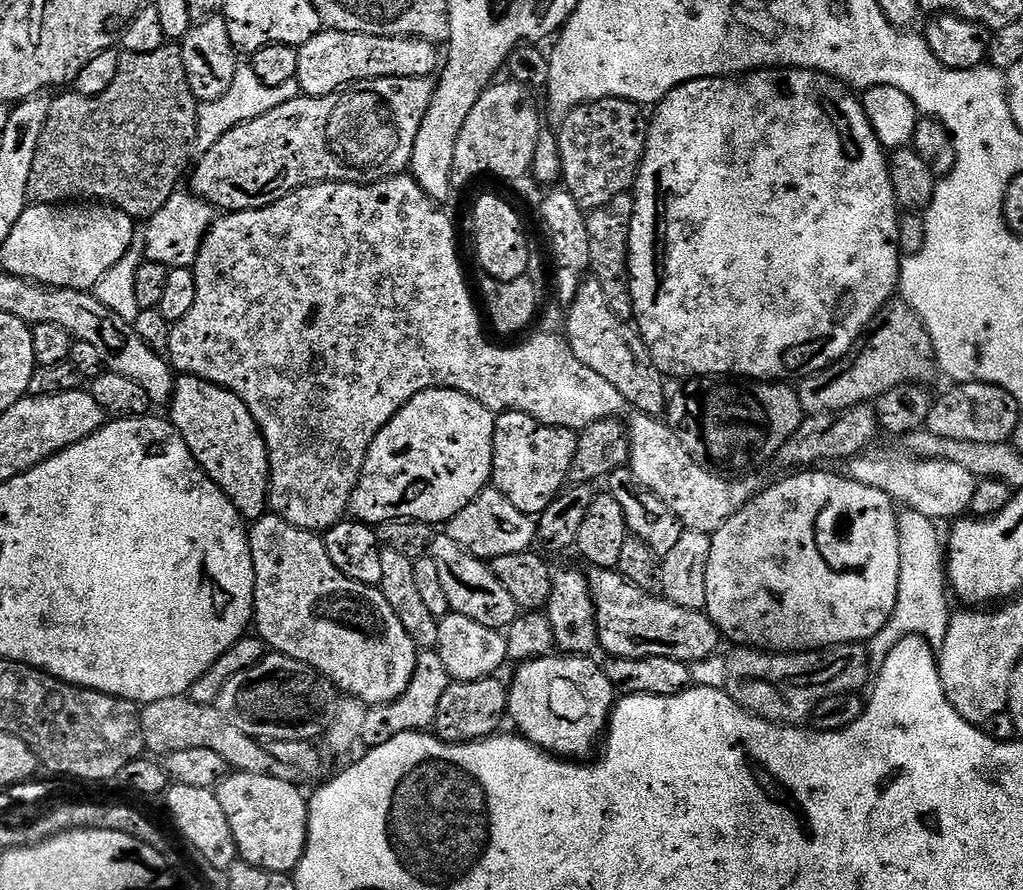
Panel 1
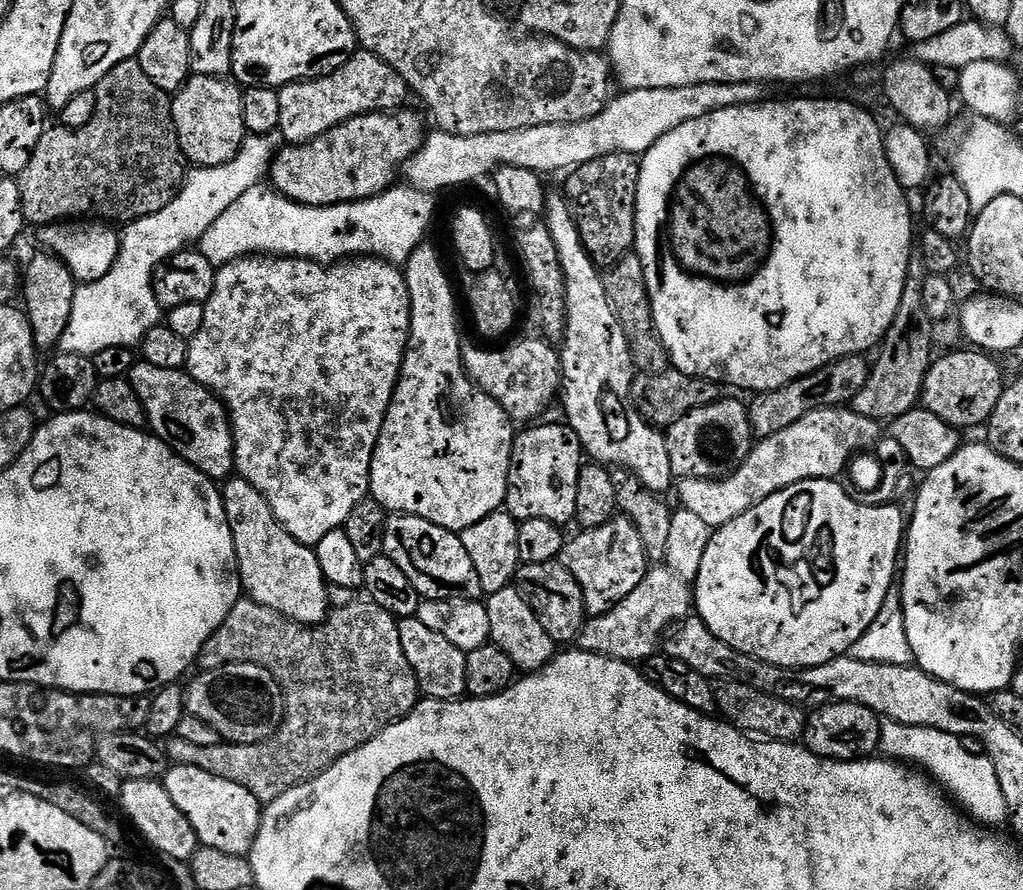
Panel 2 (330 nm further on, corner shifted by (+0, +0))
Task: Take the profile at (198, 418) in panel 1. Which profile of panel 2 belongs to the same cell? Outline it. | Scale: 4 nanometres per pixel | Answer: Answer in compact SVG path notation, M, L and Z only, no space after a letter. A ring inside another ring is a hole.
M137 362L129 372L126 372L126 379L134 386L146 410L147 427L153 436L166 442L166 446L173 448L183 460L190 462L199 472L214 481L224 482L233 475L236 467L236 444L232 440L232 422L224 401L215 392L199 384L195 378L188 375L187 371L150 366L143 362Z

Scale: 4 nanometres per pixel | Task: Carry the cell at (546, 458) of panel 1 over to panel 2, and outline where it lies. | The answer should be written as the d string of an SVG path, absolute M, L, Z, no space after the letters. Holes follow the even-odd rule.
M537 423L512 442L512 461L504 508L517 522L542 518L561 526L573 523L578 502L578 474L582 449L571 426Z

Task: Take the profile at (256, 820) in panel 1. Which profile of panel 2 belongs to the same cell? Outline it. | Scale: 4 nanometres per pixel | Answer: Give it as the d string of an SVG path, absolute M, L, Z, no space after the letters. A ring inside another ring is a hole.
M173 763L162 777L164 788L174 798L174 806L186 814L190 826L194 826L197 841L203 847L222 850L226 854L248 856L260 829L262 801L254 798L246 786L218 778L198 766Z

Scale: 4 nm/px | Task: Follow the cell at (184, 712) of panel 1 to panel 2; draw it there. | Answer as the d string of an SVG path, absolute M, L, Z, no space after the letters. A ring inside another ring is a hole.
M247 598L240 599L234 606L234 610L230 610L230 614L222 622L222 626L218 626L218 630L206 642L204 652L208 654L211 652L237 652L240 655L237 657L241 661L257 664L266 670L270 670L272 677L281 684L284 690L284 723L281 724L280 729L269 740L263 740L257 744L229 744L223 742L216 746L194 746L189 744L189 742L183 741L176 734L166 744L166 755L169 761L177 764L198 766L198 770L206 770L218 778L226 778L230 782L238 782L238 786L246 786L246 790L250 790L250 794L254 794L254 798L258 798L262 802L271 802L277 800L282 794L286 794L286 790L297 788L300 784L308 784L315 780L327 768L334 766L334 762L338 762L346 754L358 750L366 742L373 740L383 728L396 723L396 721L401 720L404 716L410 715L415 710L416 705L420 703L422 693L414 670L410 670L410 662L406 662L406 656L402 654L402 644L398 638L397 617L392 616L386 610L382 610L377 604L371 602L363 603L348 604L345 608L338 609L337 612L335 609L321 626L305 626L303 624L295 624L294 621L288 620L286 617L262 606L258 602Z

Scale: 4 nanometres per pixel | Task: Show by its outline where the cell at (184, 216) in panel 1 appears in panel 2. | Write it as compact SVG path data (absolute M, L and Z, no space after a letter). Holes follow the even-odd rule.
M257 186L246 190L236 202L230 202L230 206L210 222L210 228L199 238L198 250L214 266L254 253L295 256L325 266L355 254L373 254L390 264L403 266L425 237L424 231L436 208L433 193L407 187L389 187L362 200L311 208L288 200L271 186Z

